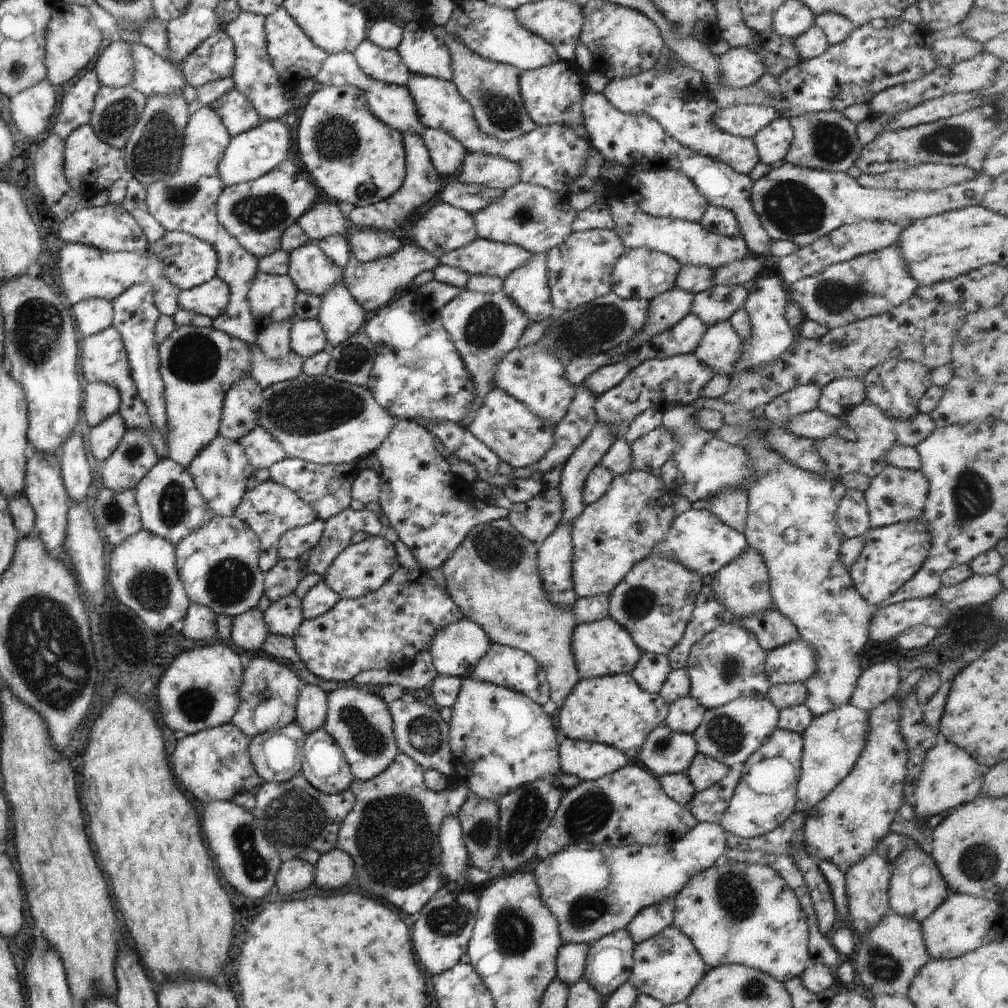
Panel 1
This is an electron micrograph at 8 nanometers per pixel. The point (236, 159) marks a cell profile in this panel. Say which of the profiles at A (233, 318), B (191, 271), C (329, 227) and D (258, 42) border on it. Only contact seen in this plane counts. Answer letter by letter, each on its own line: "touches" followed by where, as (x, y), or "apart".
A: touches (217, 163)
B: apart
C: apart
D: touches (272, 120)

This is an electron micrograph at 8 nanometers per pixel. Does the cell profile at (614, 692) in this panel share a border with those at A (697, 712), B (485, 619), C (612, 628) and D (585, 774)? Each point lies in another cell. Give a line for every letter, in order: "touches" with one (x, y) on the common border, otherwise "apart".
A: touches (665, 714)
B: touches (566, 695)
C: touches (604, 676)
D: touches (599, 742)

